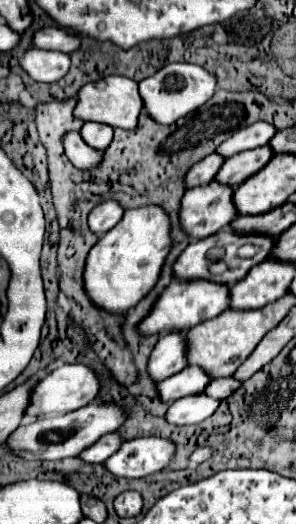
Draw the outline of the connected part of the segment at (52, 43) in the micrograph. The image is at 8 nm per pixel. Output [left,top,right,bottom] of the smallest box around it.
[32,27,80,53]

